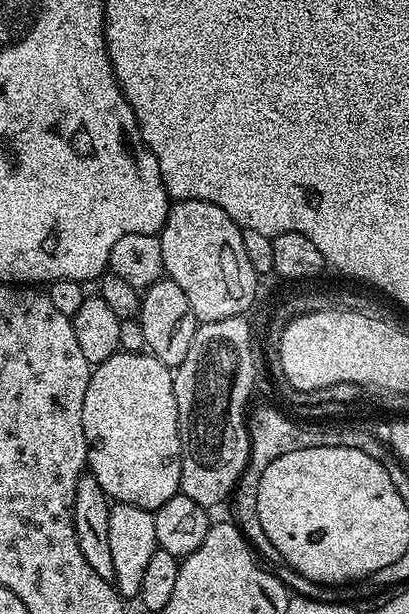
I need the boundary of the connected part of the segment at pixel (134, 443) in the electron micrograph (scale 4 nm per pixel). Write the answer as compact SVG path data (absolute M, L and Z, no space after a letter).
M120 351L94 366L81 419L89 442L87 469L112 502L154 511L180 492L181 439L175 379L172 370L156 357L146 351Z

